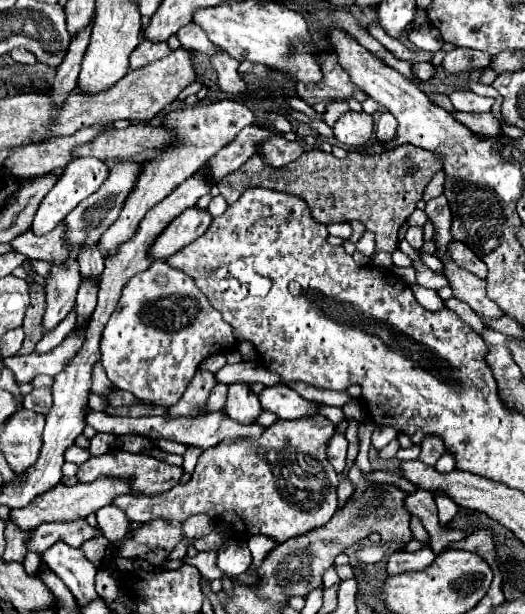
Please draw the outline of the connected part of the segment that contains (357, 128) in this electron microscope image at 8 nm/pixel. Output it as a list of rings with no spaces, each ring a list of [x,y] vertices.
[[[348,111],[334,125],[334,137],[350,149],[364,147],[372,139],[372,131],[374,131],[374,119],[368,113]]]

